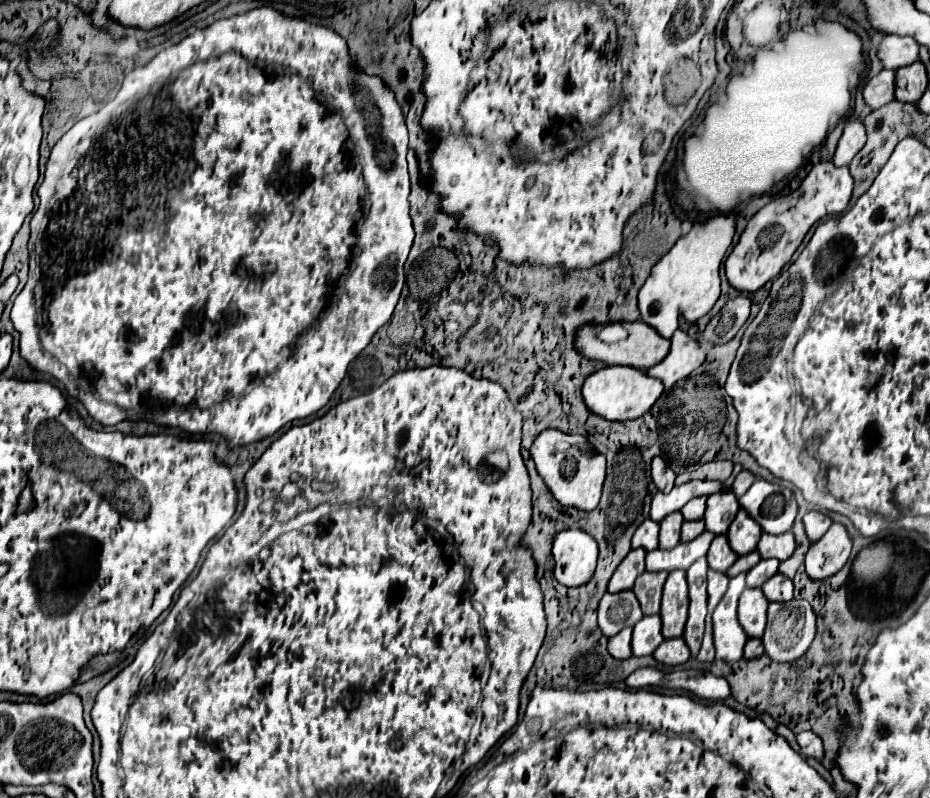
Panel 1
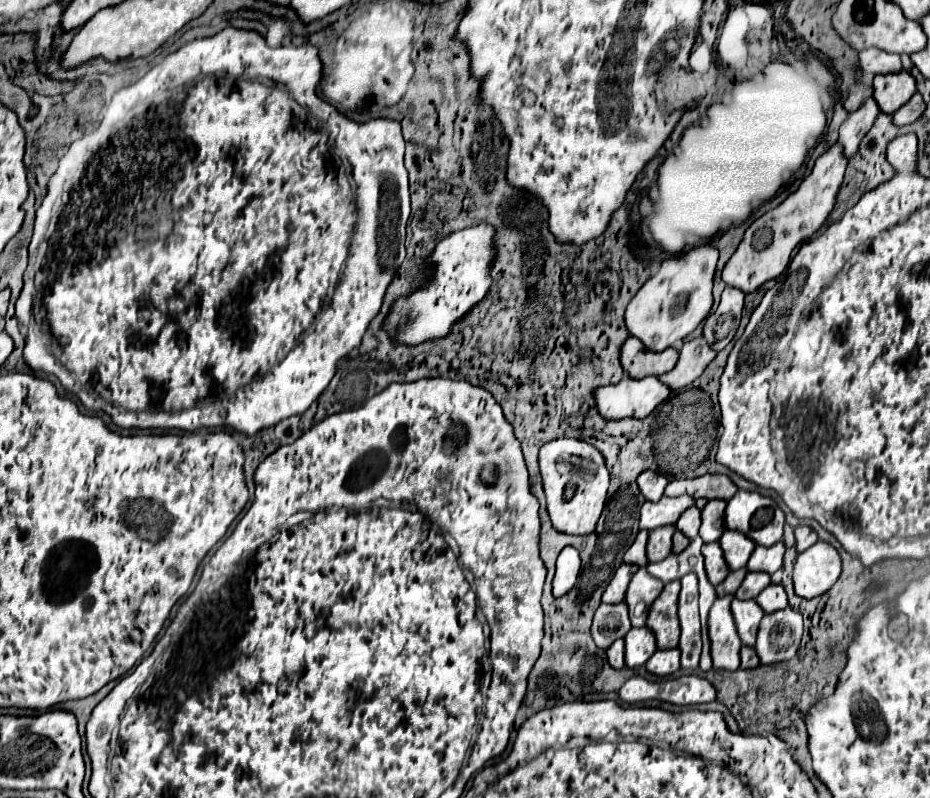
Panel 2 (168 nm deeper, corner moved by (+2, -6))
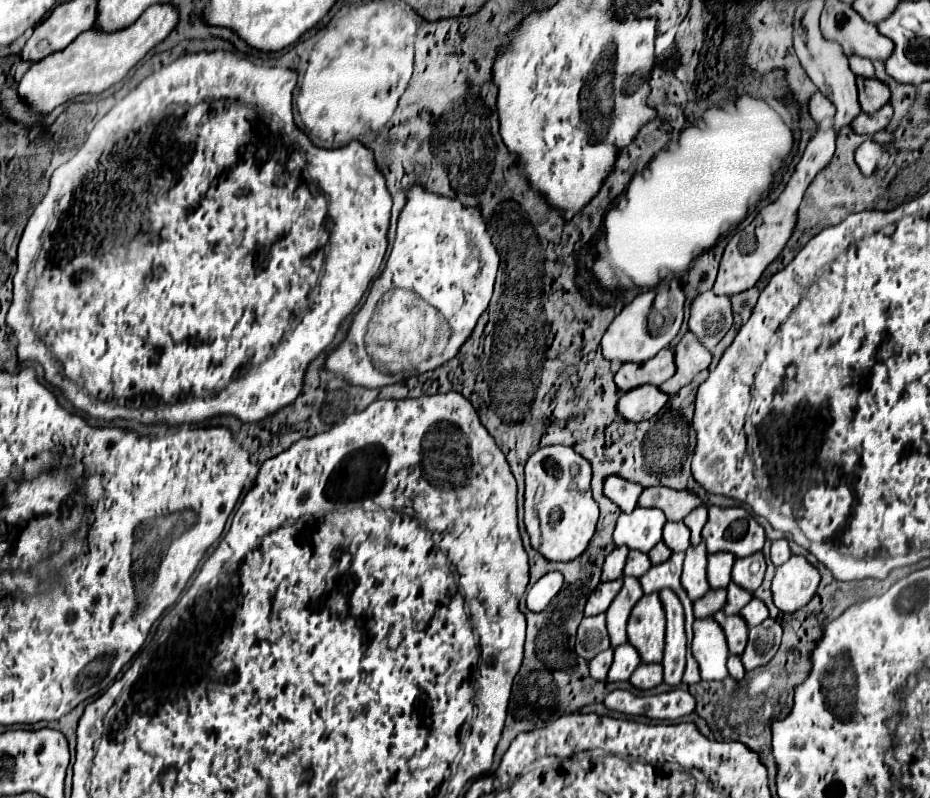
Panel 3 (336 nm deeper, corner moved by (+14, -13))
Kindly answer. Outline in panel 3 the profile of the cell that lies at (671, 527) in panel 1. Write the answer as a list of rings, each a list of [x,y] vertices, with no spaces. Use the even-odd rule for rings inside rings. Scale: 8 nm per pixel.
[[[634,549],[634,551],[630,551],[630,555],[628,555],[624,573],[626,573],[626,575],[632,575],[632,577],[642,577],[650,567],[652,567],[650,557],[648,557],[646,553],[640,553],[640,551]]]

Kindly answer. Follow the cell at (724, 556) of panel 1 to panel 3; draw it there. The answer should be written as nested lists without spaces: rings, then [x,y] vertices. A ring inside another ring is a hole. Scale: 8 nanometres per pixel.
[[[700,543],[696,547],[688,547],[686,559],[684,559],[684,573],[682,573],[682,585],[688,591],[688,597],[696,601],[700,595],[704,595],[710,585],[706,579],[706,545]]]

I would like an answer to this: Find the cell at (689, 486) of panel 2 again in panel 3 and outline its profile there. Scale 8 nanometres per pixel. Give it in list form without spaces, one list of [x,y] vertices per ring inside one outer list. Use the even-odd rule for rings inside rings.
[[[648,487],[640,495],[638,501],[640,507],[658,507],[666,513],[668,521],[682,521],[690,511],[704,505],[704,501],[698,497],[698,493],[692,493],[688,489],[676,491],[668,487]]]

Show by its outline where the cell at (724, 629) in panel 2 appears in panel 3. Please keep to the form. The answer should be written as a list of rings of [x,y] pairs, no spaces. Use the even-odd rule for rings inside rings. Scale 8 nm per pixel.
[[[704,617],[704,619],[694,621],[692,655],[696,657],[696,661],[700,665],[702,679],[722,681],[728,677],[726,659],[730,653],[726,647],[724,629],[712,617]]]

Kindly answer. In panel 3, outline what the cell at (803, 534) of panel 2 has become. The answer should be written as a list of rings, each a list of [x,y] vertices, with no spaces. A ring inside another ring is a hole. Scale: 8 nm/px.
[[[778,539],[778,541],[772,543],[772,563],[776,567],[782,565],[782,563],[786,563],[790,557],[792,557],[792,551],[790,551],[788,539]]]

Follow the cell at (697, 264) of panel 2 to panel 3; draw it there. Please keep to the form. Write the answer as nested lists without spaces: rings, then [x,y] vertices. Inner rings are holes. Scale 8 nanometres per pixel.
[[[672,279],[668,281],[668,287],[670,287],[670,317],[666,321],[666,331],[662,331],[660,335],[652,335],[648,331],[648,313],[652,309],[652,303],[654,303],[654,297],[656,297],[656,289],[650,289],[650,291],[644,291],[640,295],[634,297],[632,303],[628,303],[616,317],[614,321],[610,323],[608,331],[604,333],[602,337],[602,353],[606,359],[610,361],[618,361],[618,363],[646,363],[650,361],[660,349],[668,347],[668,343],[678,335],[680,331],[680,325],[682,325],[682,319],[684,319],[684,307],[686,307],[686,295],[684,295],[684,289],[682,289],[682,283]]]

